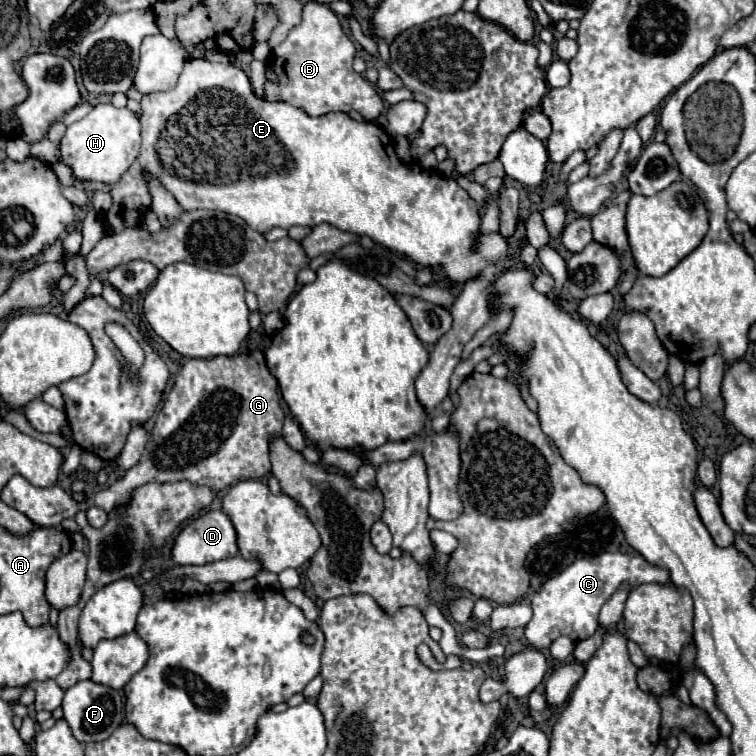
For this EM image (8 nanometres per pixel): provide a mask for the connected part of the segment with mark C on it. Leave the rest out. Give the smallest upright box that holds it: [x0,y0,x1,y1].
[524,552,670,650]

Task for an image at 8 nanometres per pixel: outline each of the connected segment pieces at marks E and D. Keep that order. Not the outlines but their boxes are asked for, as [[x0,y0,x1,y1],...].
[[102,60,508,282],[172,510,238,566]]

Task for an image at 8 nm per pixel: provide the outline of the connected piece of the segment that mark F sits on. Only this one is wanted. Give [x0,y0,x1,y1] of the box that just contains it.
[64,680,124,742]

